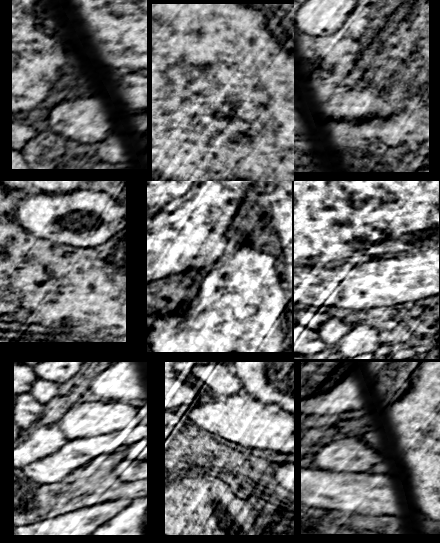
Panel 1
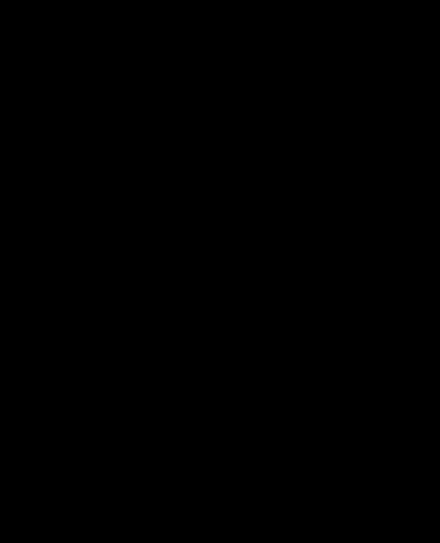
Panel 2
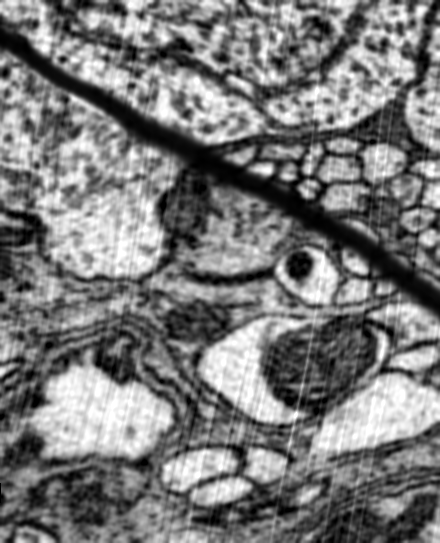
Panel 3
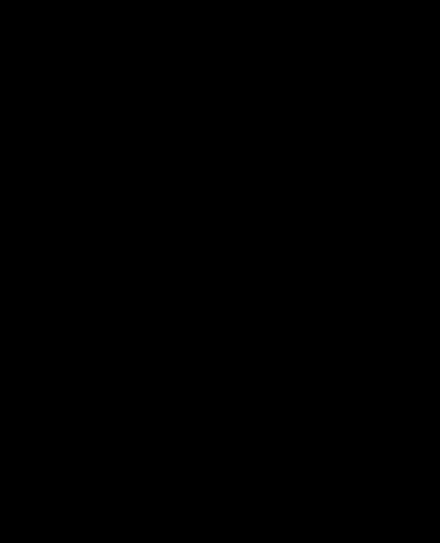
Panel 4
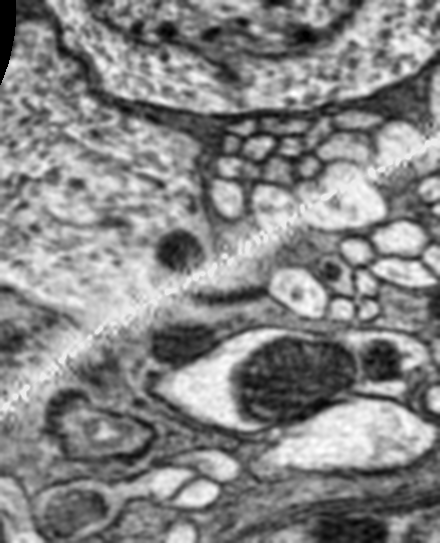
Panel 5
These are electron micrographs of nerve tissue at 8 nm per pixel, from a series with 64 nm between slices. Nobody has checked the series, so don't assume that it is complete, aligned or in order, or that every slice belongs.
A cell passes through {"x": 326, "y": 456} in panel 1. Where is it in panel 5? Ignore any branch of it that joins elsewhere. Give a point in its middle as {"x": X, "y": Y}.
{"x": 209, "y": 461}

